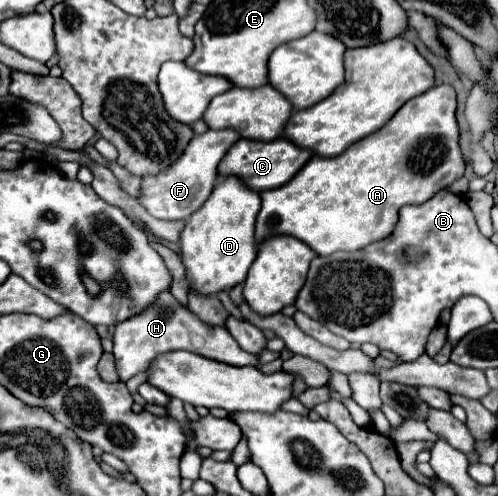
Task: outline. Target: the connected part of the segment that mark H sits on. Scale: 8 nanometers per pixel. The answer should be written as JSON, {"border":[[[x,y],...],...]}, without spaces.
{"border":[[[162,291],[136,317],[130,317],[118,323],[112,341],[114,341],[112,353],[116,357],[116,369],[118,369],[120,381],[128,381],[136,373],[146,371],[158,355],[178,351],[178,349],[184,349],[184,351],[190,351],[190,353],[196,353],[196,355],[202,355],[202,357],[208,357],[220,363],[228,363],[228,365],[240,365],[240,367],[256,365],[256,355],[244,353],[240,345],[234,341],[234,337],[230,337],[226,327],[208,325],[200,321],[190,309],[180,305],[170,291]]]}

